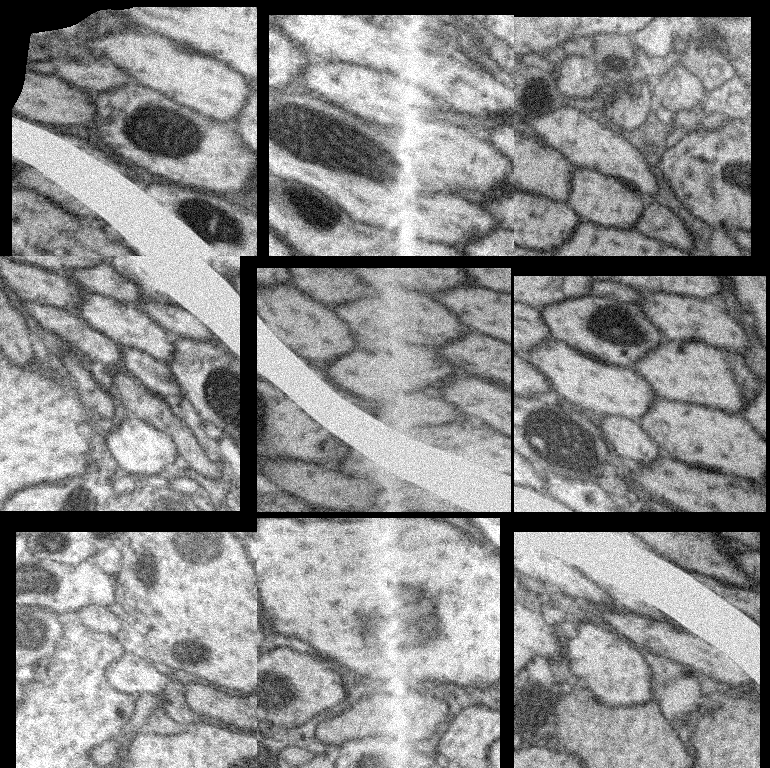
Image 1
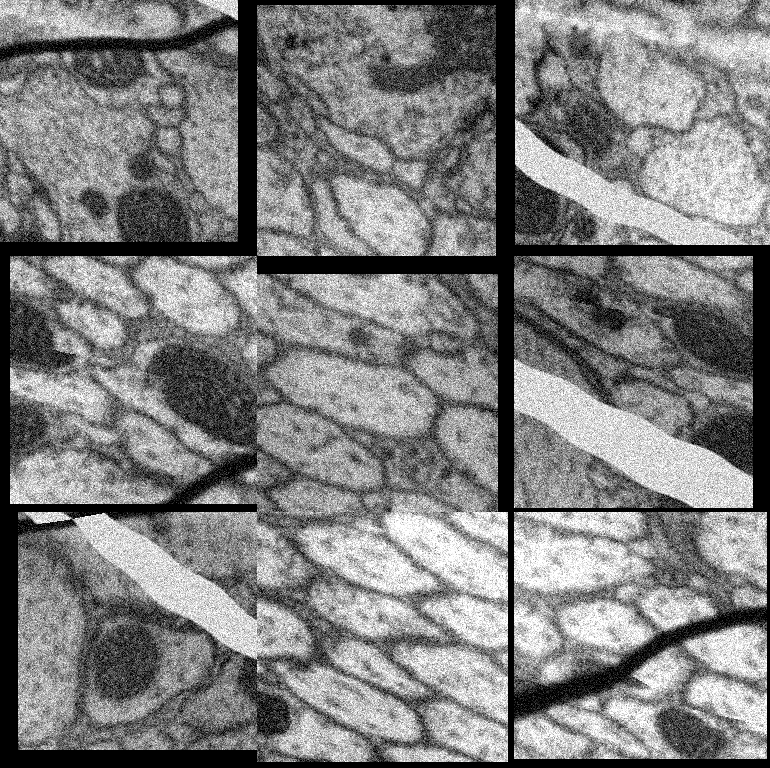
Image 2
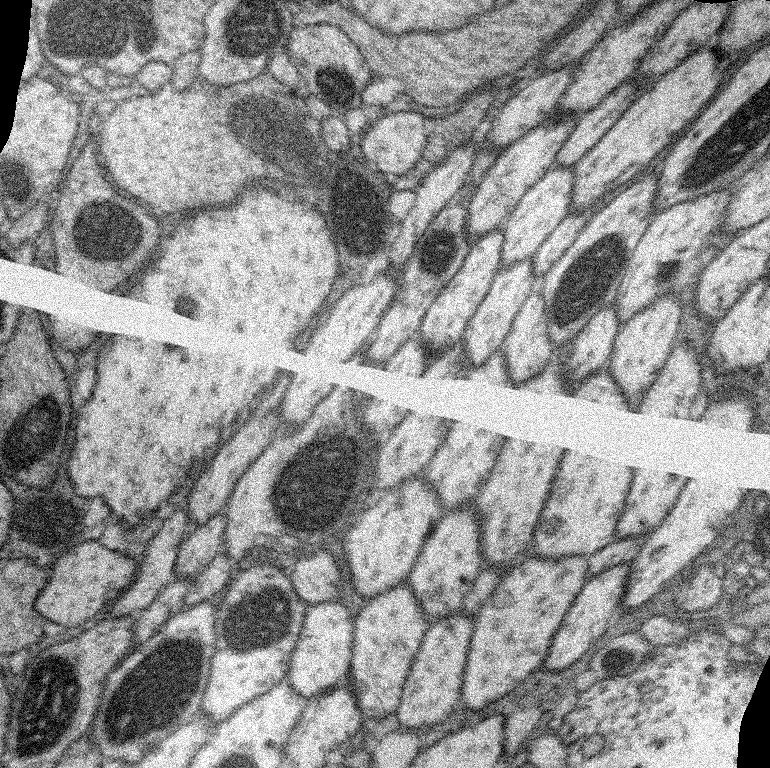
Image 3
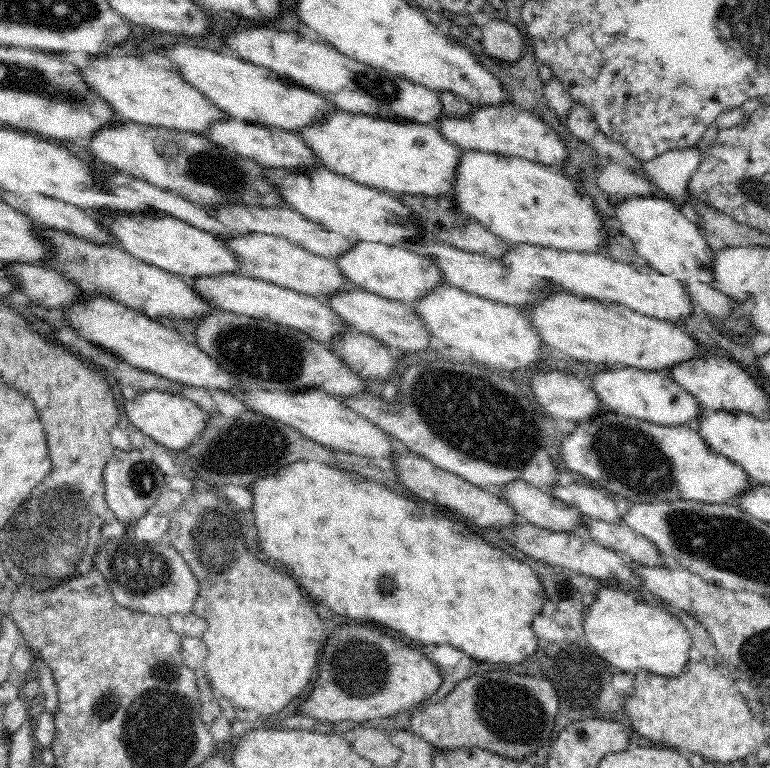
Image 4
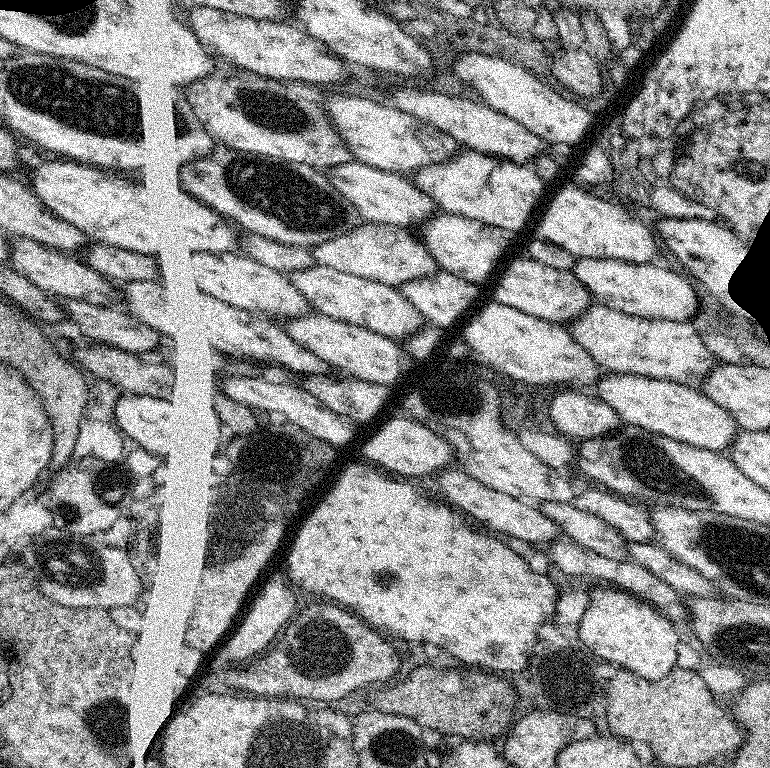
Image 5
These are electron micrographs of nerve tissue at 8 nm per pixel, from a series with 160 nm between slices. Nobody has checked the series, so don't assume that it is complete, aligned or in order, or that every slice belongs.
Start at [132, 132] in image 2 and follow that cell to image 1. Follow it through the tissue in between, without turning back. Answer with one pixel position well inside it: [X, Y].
[69, 706]

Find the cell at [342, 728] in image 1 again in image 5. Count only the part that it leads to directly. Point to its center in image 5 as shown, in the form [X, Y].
[460, 702]

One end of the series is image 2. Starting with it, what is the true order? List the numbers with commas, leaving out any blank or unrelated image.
2, 4, 3, 5, 1

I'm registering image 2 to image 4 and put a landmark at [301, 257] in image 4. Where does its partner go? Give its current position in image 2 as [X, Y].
[257, 499]

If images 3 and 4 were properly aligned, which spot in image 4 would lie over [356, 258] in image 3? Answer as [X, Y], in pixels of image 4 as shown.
[297, 443]

